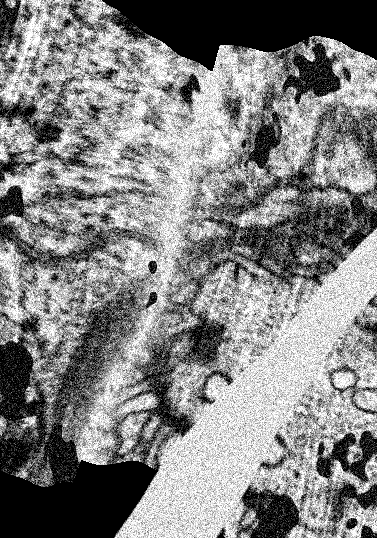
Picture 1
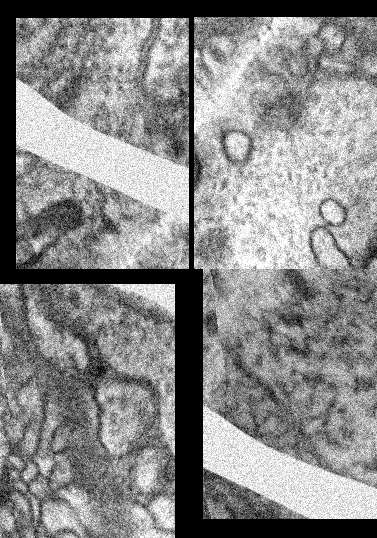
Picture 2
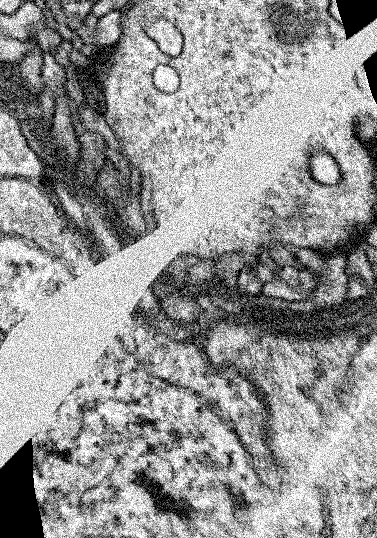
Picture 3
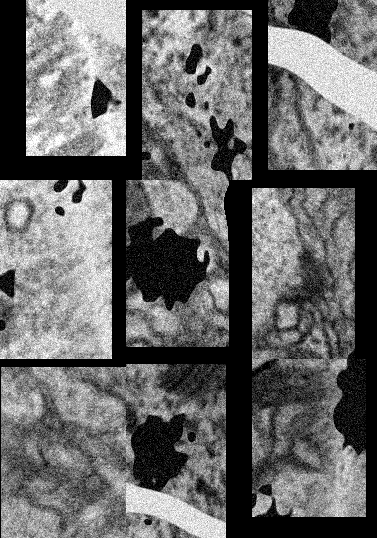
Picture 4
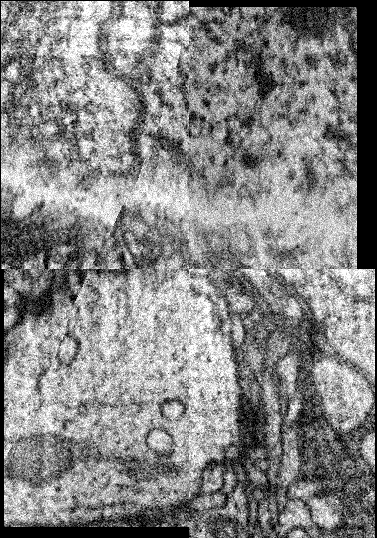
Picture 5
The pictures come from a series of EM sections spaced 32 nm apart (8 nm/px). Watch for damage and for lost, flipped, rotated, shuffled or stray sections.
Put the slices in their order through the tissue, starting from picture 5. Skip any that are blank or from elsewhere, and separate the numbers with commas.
5, 4, 3, 2, 1

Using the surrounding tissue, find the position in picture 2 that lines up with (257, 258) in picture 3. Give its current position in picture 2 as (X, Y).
(318, 62)

